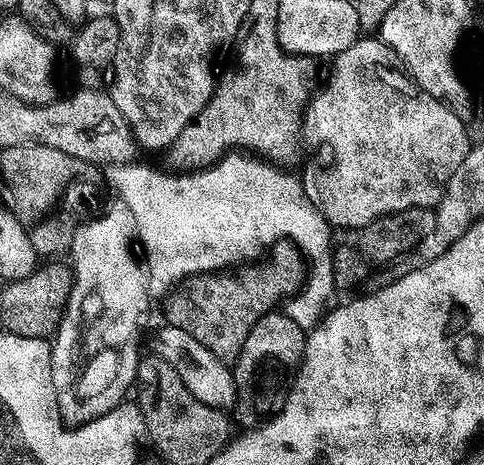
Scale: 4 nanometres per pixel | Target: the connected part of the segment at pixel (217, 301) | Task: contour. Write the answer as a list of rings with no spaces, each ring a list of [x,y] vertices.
[[[290,240],[275,241],[272,252],[265,259],[255,259],[233,271],[196,273],[175,285],[165,298],[165,320],[176,327],[186,328],[188,333],[193,338],[200,339],[213,355],[222,361],[233,363],[238,360],[244,347],[244,339],[248,339],[248,331],[252,331],[252,327],[256,327],[258,320],[266,313],[275,312],[279,306],[291,300],[305,286],[307,280],[308,261],[302,250]]]

